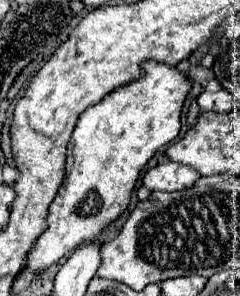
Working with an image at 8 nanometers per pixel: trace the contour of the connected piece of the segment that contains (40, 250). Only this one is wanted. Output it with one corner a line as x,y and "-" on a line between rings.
146,60
140,64
142,76
138,80
132,80
124,84
122,88
114,88
110,94
106,94
98,104
90,106
78,120
76,130
68,142
68,160
66,160
66,172
64,182
58,188
56,198
52,200
46,216
46,230
36,238
36,244
28,252
26,268
34,274
42,274
50,264
58,262
72,250
76,250
80,244
102,238
106,226
116,220
126,208
132,198
134,184
140,176
140,170
146,166
146,162
156,154
158,148
172,142
180,132
180,114
184,100
192,88
186,74
182,74
176,66
168,66
156,60

